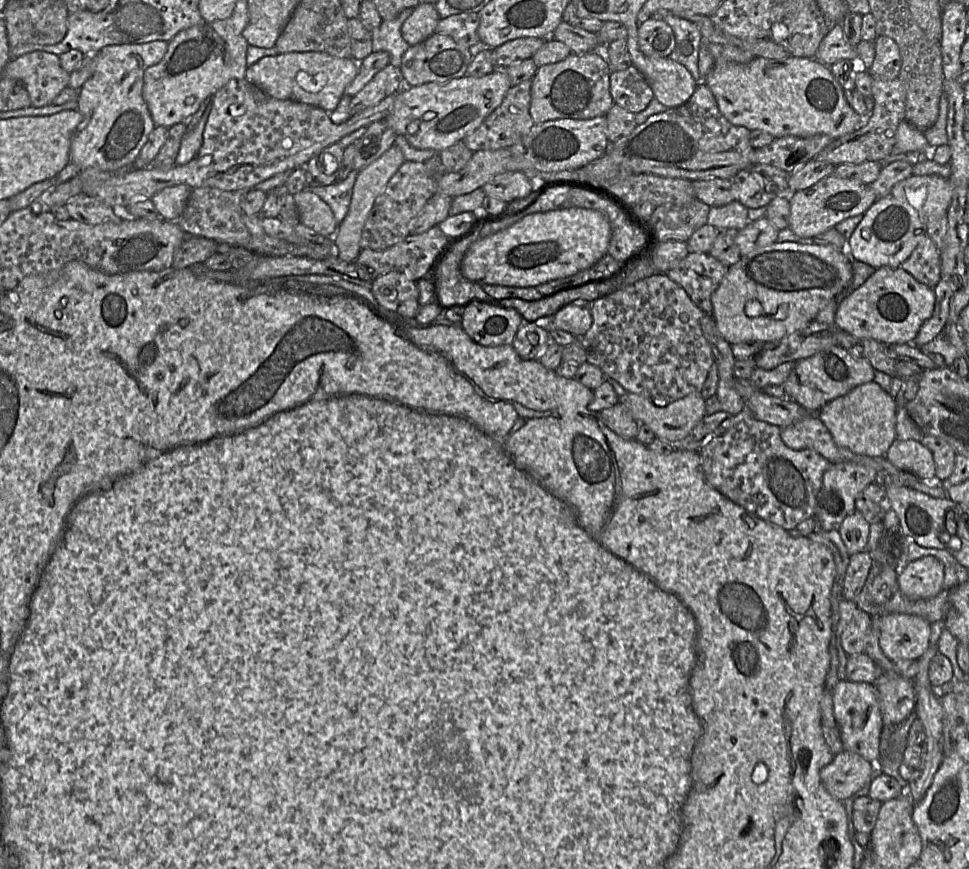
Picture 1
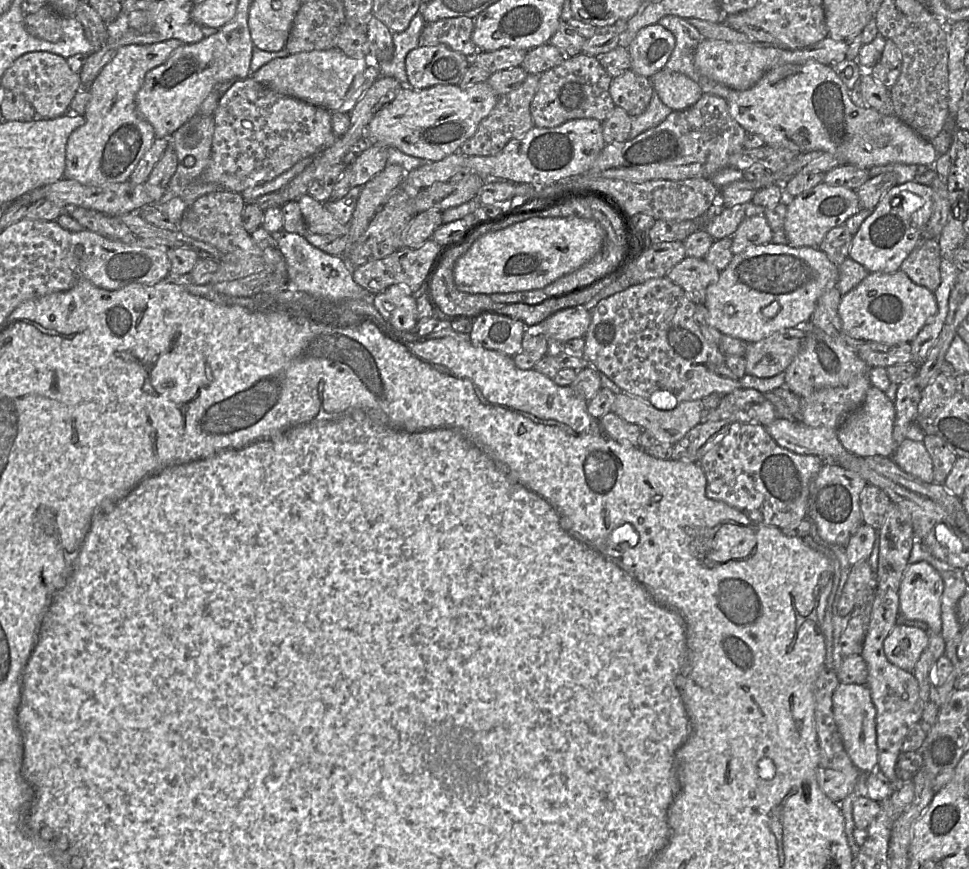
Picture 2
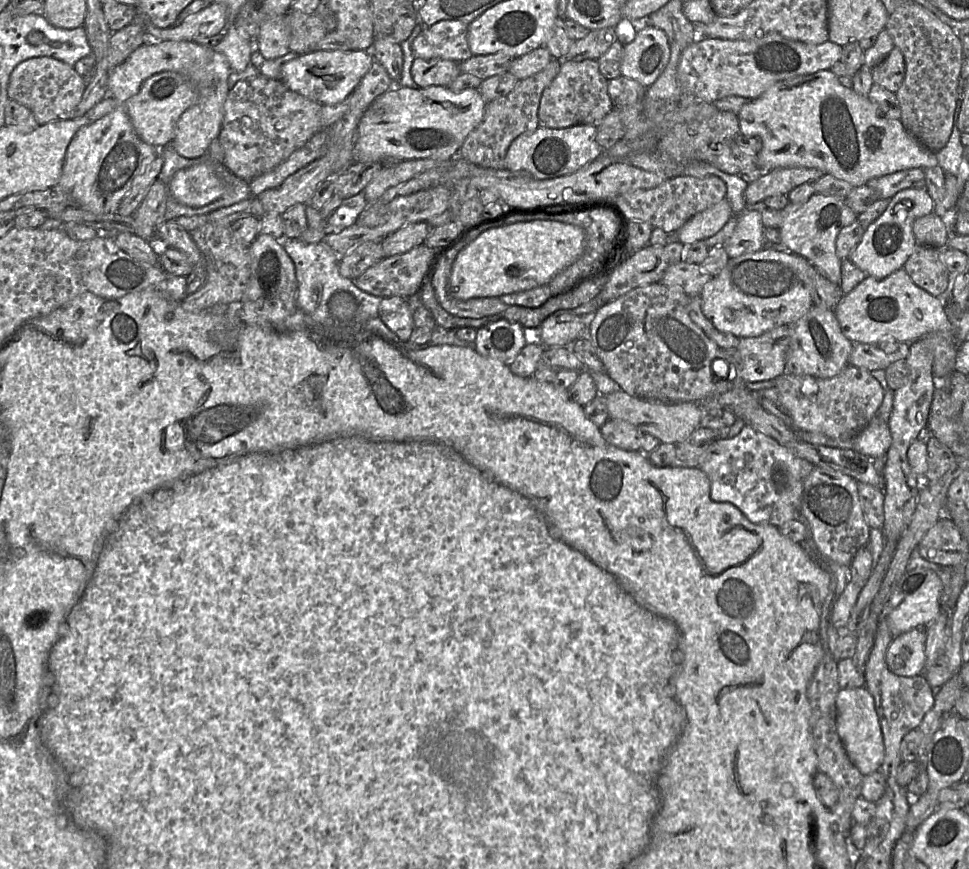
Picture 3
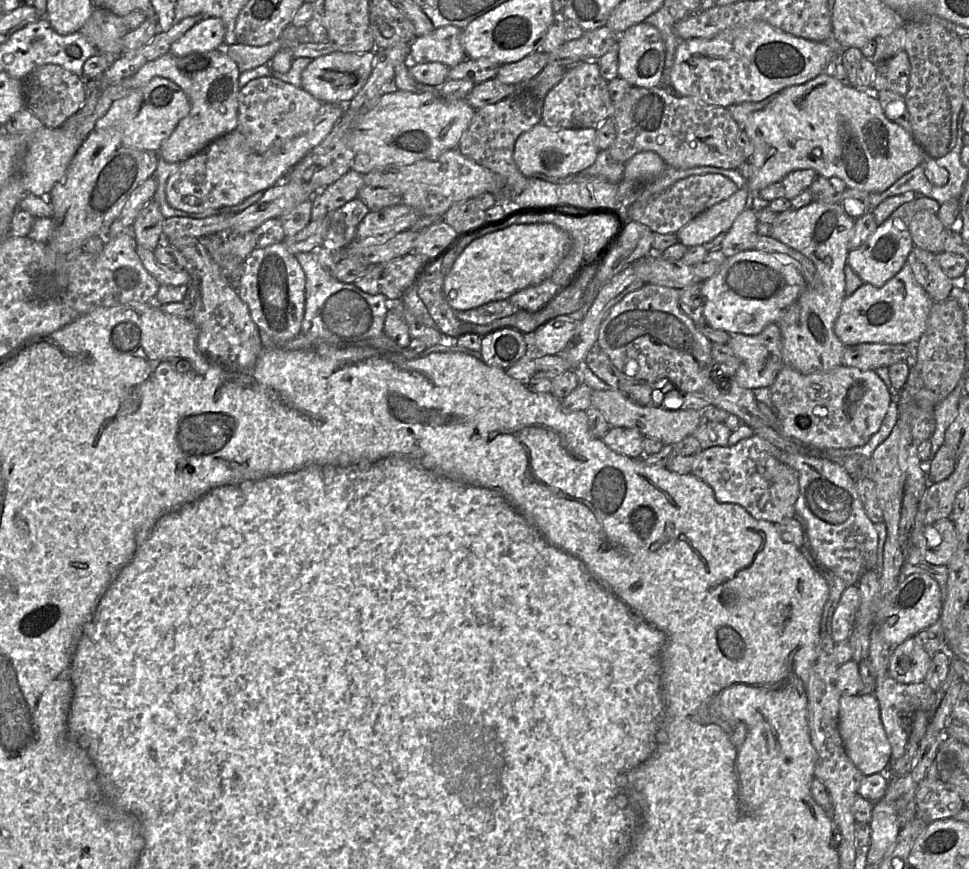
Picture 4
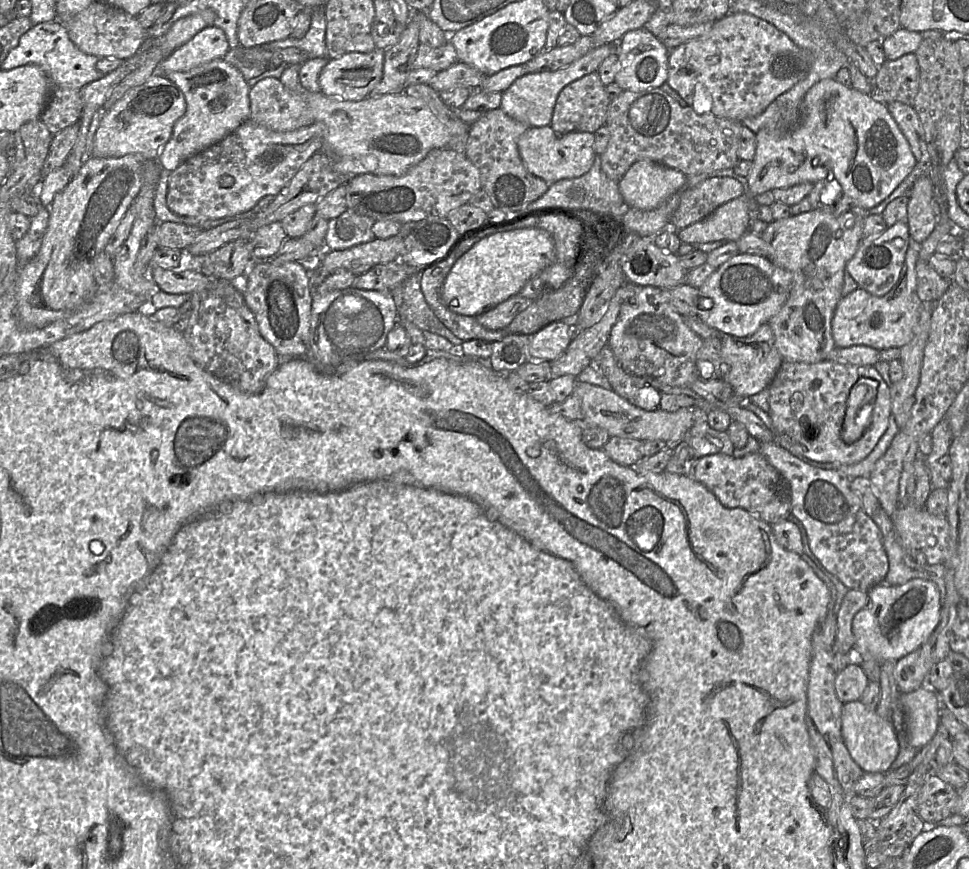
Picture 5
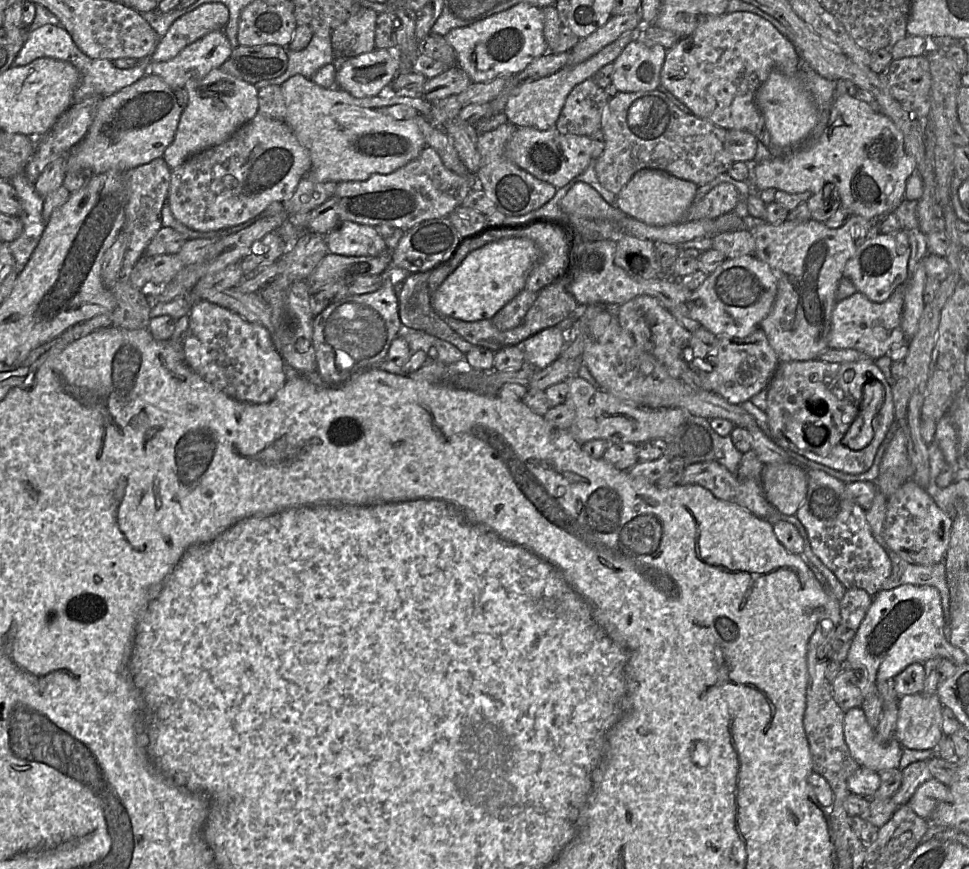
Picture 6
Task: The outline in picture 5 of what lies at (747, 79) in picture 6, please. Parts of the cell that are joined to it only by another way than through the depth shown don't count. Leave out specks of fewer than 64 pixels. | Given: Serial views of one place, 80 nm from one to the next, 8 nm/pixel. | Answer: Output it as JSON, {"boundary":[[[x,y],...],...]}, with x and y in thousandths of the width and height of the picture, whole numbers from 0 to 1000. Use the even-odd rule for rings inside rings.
{"boundary":[[[752,15],[738,24],[734,33],[690,60],[687,96],[719,131],[734,131],[766,140],[784,132],[804,109],[828,92],[836,77],[836,62],[821,52],[809,37],[778,17]]]}

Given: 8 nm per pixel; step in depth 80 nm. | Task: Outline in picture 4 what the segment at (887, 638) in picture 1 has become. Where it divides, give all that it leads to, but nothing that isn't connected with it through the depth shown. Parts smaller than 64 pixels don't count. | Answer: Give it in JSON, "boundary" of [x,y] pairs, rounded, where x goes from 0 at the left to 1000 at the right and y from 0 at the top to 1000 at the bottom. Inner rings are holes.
{"boundary":[[[945,731],[924,743],[917,758],[917,777],[933,787],[955,783],[961,756],[946,739]]]}

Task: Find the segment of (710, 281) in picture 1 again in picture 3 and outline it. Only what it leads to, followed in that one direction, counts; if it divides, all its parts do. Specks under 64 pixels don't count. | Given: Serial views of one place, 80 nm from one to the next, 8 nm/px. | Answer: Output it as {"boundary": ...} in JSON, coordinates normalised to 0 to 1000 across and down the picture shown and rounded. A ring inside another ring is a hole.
{"boundary":[[[702,300],[691,306],[682,325],[688,329],[701,329],[711,342],[723,341],[727,328],[736,320],[722,304]]]}

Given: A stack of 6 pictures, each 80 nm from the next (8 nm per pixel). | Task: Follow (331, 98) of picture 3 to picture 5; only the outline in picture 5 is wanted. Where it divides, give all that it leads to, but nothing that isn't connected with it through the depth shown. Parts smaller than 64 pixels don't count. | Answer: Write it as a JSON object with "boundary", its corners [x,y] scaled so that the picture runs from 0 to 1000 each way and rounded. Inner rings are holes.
{"boundary":[[[387,55],[383,60],[361,60],[340,68],[329,86],[330,106],[336,110],[359,116],[373,116],[391,96],[395,86],[396,58]]]}

